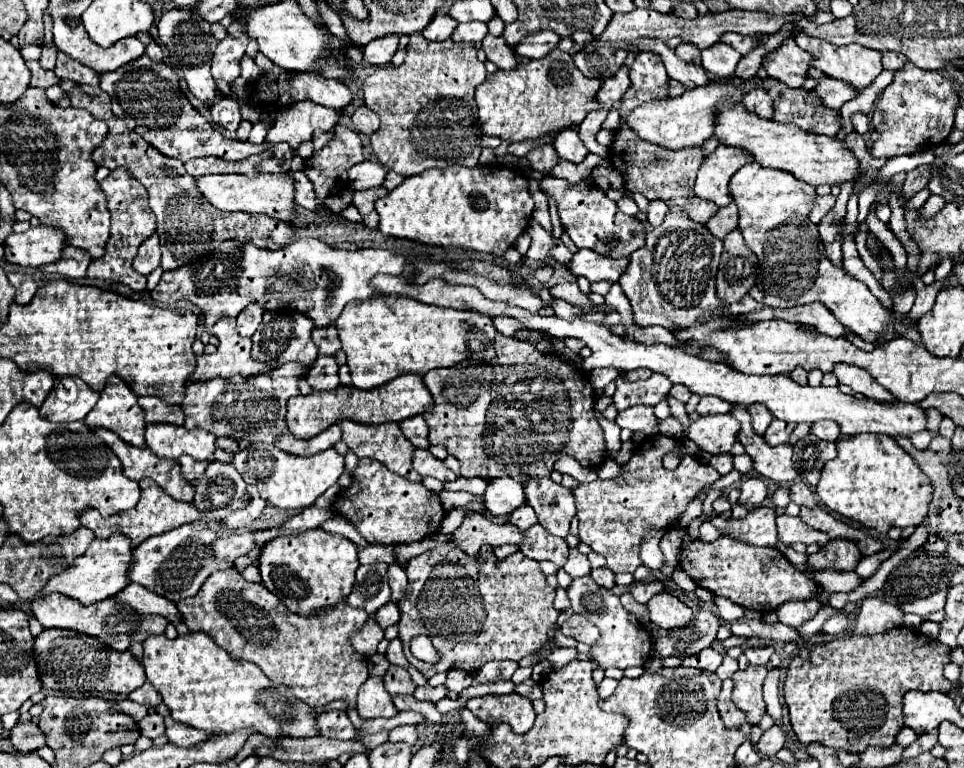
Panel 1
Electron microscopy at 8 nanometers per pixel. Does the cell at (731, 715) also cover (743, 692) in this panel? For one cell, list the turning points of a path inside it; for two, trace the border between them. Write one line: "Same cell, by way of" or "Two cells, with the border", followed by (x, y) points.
Two cells, with the border (732, 678), (734, 680), (732, 701), (742, 711), (744, 711), (744, 713), (746, 713), (747, 722)

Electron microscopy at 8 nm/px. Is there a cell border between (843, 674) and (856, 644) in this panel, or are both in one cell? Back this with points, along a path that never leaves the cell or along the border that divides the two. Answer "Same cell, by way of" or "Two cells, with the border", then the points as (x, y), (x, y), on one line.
Same cell, by way of (859, 668)

